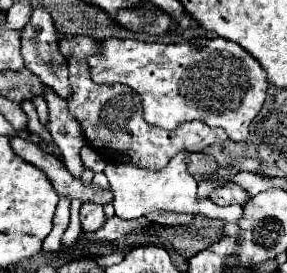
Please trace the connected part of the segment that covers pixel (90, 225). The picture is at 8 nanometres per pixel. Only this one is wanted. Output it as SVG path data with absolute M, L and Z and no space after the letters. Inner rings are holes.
M83 203L81 205L81 229L83 231L97 231L105 223L105 213L101 205L95 203Z

